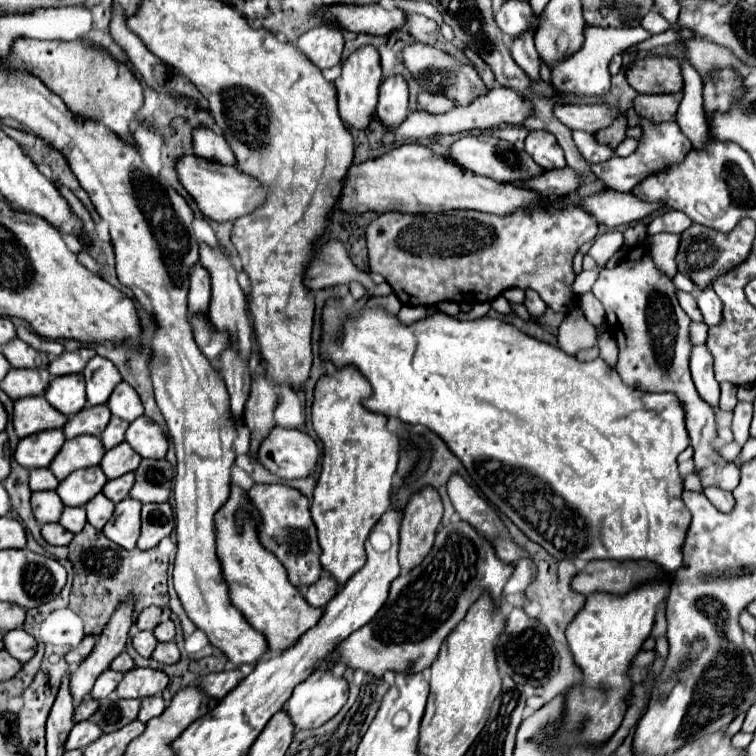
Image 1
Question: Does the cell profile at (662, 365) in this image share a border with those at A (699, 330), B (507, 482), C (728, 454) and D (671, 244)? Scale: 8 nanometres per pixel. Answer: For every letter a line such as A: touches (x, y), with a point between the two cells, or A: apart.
A: touches (689, 334)
B: touches (658, 392)
C: touches (721, 456)
D: touches (656, 263)

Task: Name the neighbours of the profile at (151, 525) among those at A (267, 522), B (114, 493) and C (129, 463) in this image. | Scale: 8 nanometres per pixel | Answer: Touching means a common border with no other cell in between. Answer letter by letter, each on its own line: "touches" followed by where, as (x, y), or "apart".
A: apart
B: apart
C: apart

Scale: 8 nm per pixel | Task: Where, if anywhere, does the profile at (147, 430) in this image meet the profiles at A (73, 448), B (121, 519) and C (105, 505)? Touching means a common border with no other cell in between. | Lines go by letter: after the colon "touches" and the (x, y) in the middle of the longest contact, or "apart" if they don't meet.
A: apart
B: apart
C: apart

